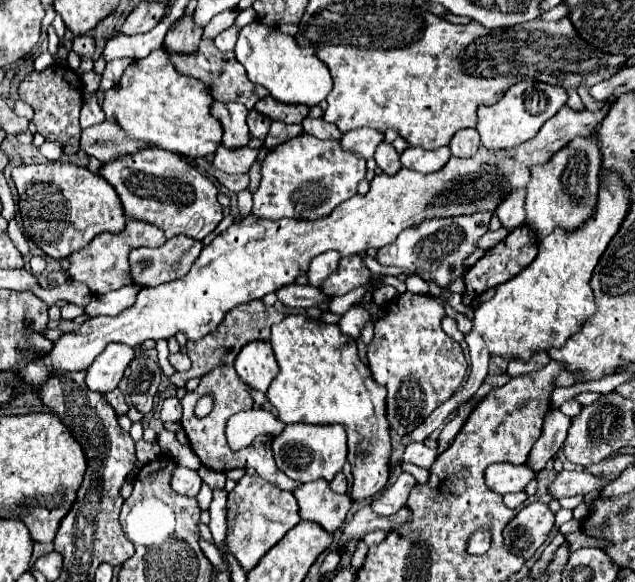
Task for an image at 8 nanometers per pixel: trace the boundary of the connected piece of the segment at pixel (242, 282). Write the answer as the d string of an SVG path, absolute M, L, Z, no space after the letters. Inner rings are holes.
M614 98L604 100L602 108L596 112L564 106L530 142L508 150L488 150L480 146L474 156L452 156L442 170L432 174L418 174L408 168L402 168L394 176L378 174L370 182L368 194L354 194L354 198L342 202L342 206L326 218L264 220L248 214L244 220L234 222L230 228L220 232L200 252L184 278L154 288L142 288L136 294L136 302L116 316L88 318L78 332L68 332L56 340L48 356L20 370L20 380L38 388L52 374L86 370L110 342L122 342L134 348L146 340L168 340L176 332L184 332L188 340L196 342L214 332L232 308L260 300L268 292L294 284L294 280L306 272L306 266L318 254L328 250L336 250L342 256L362 254L368 248L388 246L402 230L414 228L430 218L494 212L502 202L502 192L506 198L512 190L528 188L530 166L550 162L558 150L578 136L592 138L600 122L606 118L612 102Z

